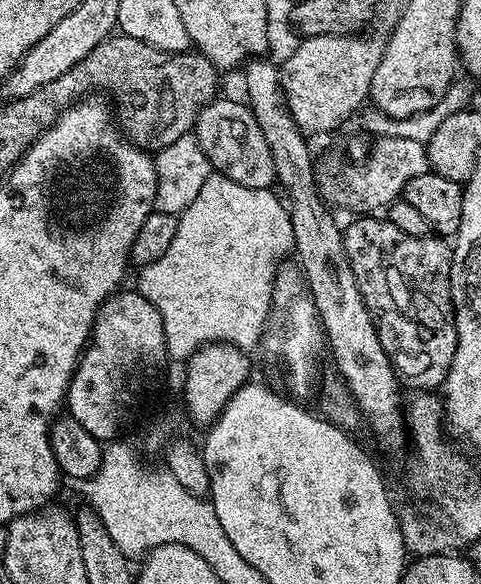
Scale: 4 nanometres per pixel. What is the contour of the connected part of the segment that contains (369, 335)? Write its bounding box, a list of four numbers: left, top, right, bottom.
[242,57,405,446]

